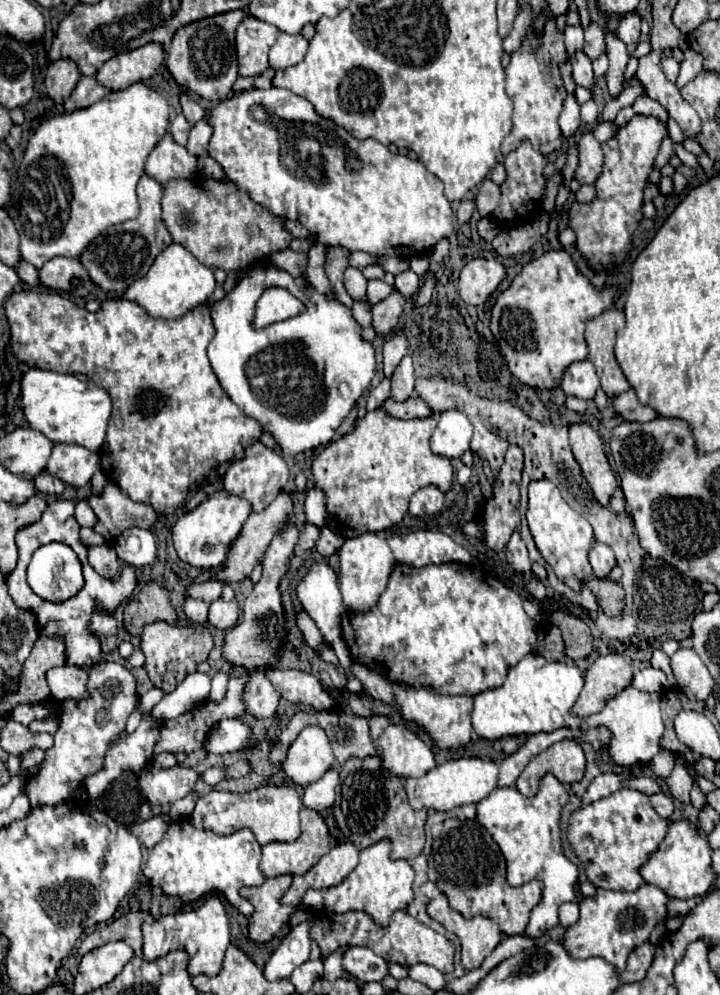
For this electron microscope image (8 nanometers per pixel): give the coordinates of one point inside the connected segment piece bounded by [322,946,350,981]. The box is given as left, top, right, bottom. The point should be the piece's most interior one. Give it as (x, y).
(333, 970)

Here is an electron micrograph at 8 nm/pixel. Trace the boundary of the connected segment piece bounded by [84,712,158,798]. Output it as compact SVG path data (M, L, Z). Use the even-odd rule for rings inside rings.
M146 712L142 716L140 726L132 734L124 732L118 736L118 740L114 740L108 746L104 766L96 774L88 776L88 780L84 780L86 792L98 798L124 770L130 770L134 774L144 770L152 756L156 738L158 738L158 722L152 716L152 712Z

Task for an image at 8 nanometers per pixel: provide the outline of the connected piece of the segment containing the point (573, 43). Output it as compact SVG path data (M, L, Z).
M568 25L564 29L564 44L569 56L582 50L584 46L584 30L581 25Z

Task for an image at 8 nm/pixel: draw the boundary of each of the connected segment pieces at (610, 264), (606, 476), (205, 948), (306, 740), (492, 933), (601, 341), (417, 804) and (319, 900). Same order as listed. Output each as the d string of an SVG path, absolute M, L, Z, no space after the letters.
M636 114L616 136L602 144L604 168L600 180L596 180L596 200L592 204L578 204L570 208L570 228L576 232L576 246L594 270L610 270L620 264L630 248L630 236L638 228L642 218L642 194L652 170L654 158L662 140L666 138L666 128L658 118Z
M570 424L570 444L596 500L602 506L608 506L612 494L620 488L620 482L608 464L602 436L590 424Z
M211 895L196 910L168 914L168 916L158 918L152 924L144 924L142 934L144 934L144 958L146 960L156 960L160 956L166 956L170 950L184 950L192 956L192 938L194 938L194 956L190 958L188 972L192 976L196 974L216 976L222 970L224 952L230 944L230 922L228 922L228 916L220 898Z
M308 726L290 744L284 772L294 780L294 784L308 786L332 766L338 764L326 732L320 726Z
M444 894L436 896L428 904L428 916L438 920L448 932L454 932L460 938L462 946L462 966L466 970L480 968L484 958L502 942L502 932L498 924L490 918L476 916L466 920L460 912L452 910Z
M616 308L602 312L586 324L586 342L588 342L588 360L596 366L596 372L602 382L602 390L608 398L616 398L630 390L630 384L620 370L614 356L616 332L624 326L624 314Z
M458 758L444 762L436 768L432 768L428 774L420 778L406 778L406 792L412 808L430 808L430 810L452 810L462 804L476 804L484 800L498 782L500 766L492 760L480 760L480 758Z
M380 840L360 852L358 866L338 884L332 888L322 890L308 890L302 898L302 904L306 908L328 912L328 914L344 914L350 910L364 910L368 912L376 924L388 926L390 916L396 910L404 910L414 900L414 868L408 860L390 860L392 842Z

